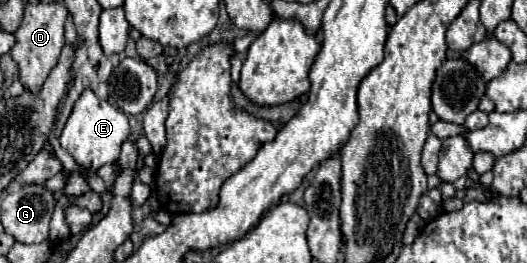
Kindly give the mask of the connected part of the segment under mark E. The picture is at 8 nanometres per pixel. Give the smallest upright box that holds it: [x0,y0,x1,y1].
[60,89,130,169]

